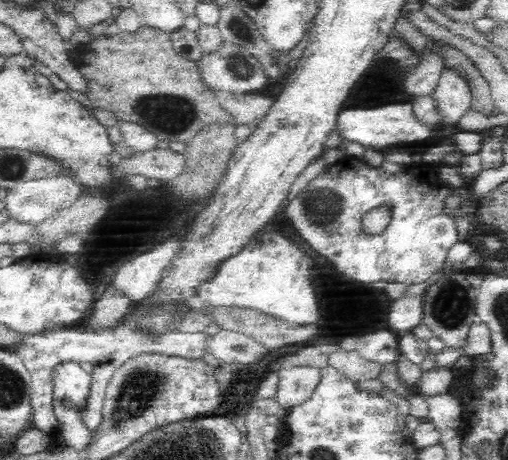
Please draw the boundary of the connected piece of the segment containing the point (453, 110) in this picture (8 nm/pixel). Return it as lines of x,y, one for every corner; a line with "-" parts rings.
445,68
432,91
441,125
456,125
472,108
472,95
467,82
454,70

